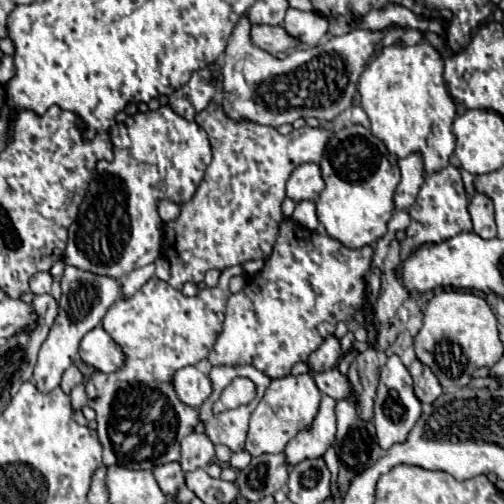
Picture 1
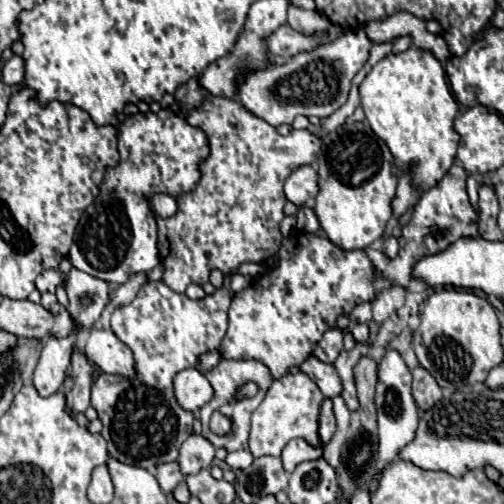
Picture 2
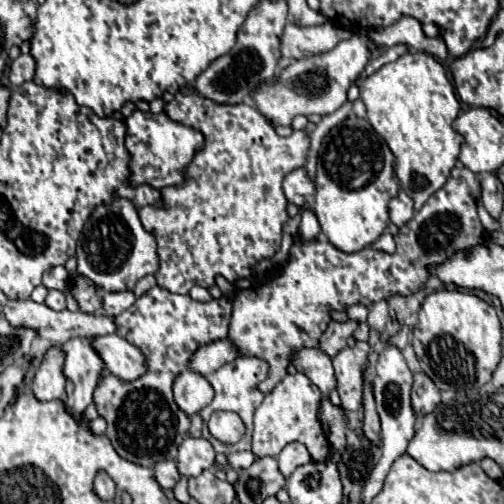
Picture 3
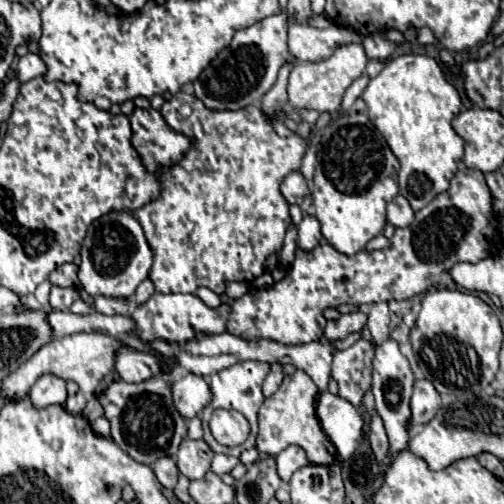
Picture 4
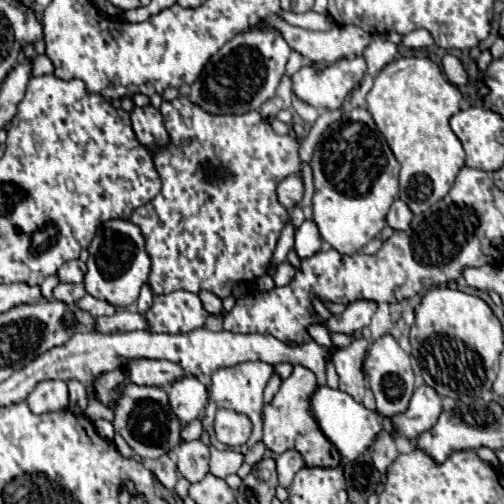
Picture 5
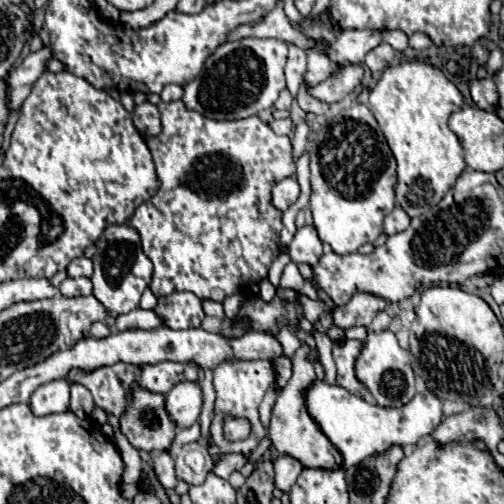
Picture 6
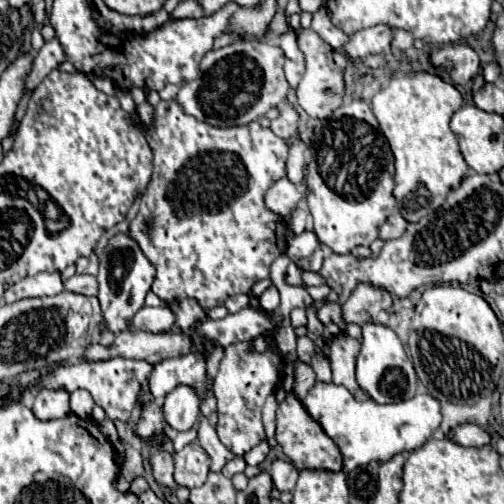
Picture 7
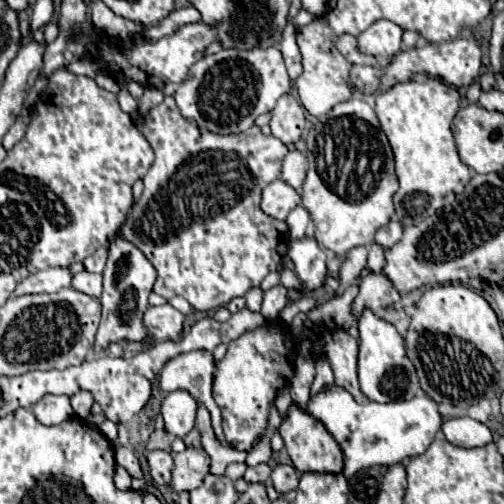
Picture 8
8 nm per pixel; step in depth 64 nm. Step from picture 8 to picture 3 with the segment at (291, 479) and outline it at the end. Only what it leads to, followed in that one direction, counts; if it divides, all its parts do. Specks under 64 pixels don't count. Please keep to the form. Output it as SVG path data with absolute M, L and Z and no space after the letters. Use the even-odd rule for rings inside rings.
M290 442L290 444L280 452L280 456L278 456L280 472L288 478L288 476L294 472L294 468L298 468L298 466L302 466L302 464L308 464L310 460L312 460L312 456L310 456L310 452L306 450L304 444L300 444L300 442Z

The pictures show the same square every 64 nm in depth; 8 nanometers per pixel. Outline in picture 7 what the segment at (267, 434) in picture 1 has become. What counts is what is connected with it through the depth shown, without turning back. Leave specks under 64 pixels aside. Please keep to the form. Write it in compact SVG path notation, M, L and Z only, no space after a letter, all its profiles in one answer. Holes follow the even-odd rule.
M308 336L298 338L298 350L296 350L296 354L298 354L298 360L300 360L300 362L310 364L310 358L312 358L312 354L314 354L314 342L312 342ZM288 392L286 398L278 404L276 410L276 442L280 444L282 452L294 462L298 470L342 470L342 454L336 448L336 444L326 436L326 432L308 416L304 404L294 396L294 392Z

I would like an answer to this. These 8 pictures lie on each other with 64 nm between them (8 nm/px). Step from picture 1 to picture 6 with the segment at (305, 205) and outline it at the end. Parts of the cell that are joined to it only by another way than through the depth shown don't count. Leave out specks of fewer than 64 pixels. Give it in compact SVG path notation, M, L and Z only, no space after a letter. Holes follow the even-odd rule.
M304 226L296 232L296 236L290 244L288 256L292 258L292 262L316 264L316 260L322 256L322 242L320 242L314 226Z

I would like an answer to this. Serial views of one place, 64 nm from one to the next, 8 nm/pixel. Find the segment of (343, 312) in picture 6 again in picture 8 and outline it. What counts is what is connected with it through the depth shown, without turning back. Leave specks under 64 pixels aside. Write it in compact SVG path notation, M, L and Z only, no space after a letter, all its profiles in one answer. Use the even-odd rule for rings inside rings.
M368 274L366 278L362 278L358 288L360 292L352 302L354 318L360 318L364 310L372 310L376 314L380 308L386 308L400 300L396 288L392 288L392 284L388 284L388 280L384 280L384 276L380 274Z

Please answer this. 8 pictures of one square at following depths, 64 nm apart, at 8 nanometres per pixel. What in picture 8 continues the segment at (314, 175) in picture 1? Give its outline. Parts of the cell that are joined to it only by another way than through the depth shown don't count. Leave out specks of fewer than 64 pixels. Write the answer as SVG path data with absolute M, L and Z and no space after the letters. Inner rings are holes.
M282 178L274 180L270 186L264 188L262 194L262 210L276 218L276 220L286 220L286 216L300 204L300 194L286 184Z

